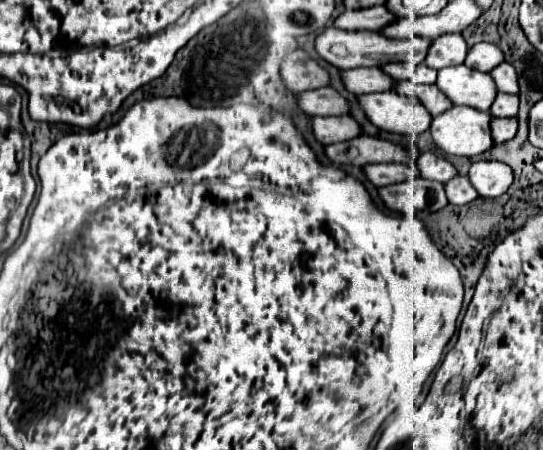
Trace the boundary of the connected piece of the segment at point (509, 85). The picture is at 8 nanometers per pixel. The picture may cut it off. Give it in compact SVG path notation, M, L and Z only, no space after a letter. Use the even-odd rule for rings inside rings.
M501 63L499 67L495 67L491 71L491 77L495 79L497 89L501 93L511 93L511 95L517 95L519 93L519 81L517 81L517 73L515 73L515 67L513 65Z

